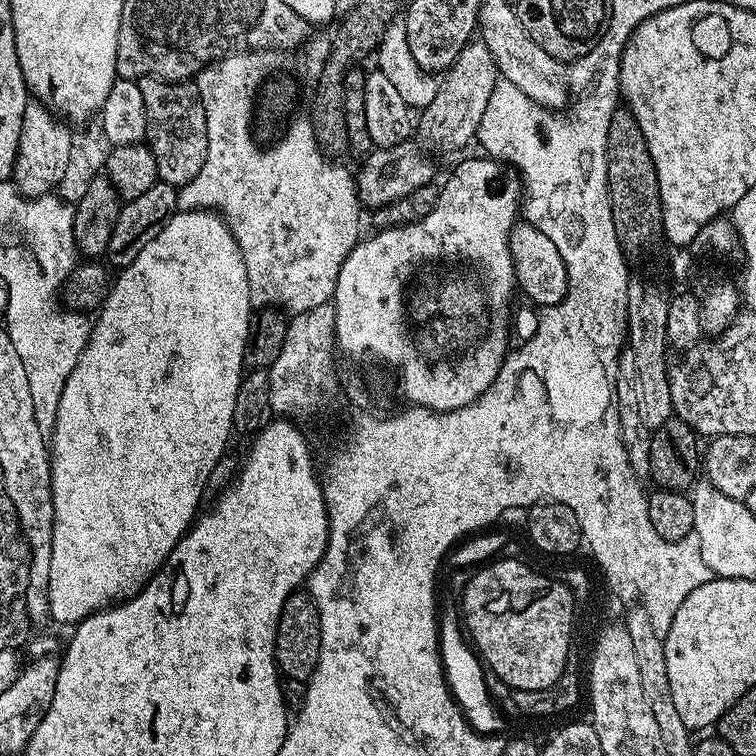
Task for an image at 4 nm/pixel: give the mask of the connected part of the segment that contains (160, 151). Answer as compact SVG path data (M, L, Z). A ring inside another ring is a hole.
M156 76L139 77L142 102L146 102L148 134L146 145L157 163L157 174L165 184L189 184L202 170L208 153L206 142L206 110L199 87L192 82L159 80Z

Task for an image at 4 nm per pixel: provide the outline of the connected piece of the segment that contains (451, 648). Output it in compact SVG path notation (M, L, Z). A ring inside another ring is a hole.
M443 603L441 605L438 622L438 639L440 641L440 658L443 662L444 676L447 678L448 688L451 690L452 696L455 698L465 718L467 718L468 724L476 732L484 735L503 733L504 720L490 702L485 667L479 655L465 640L457 605L456 608L452 604L444 605Z

